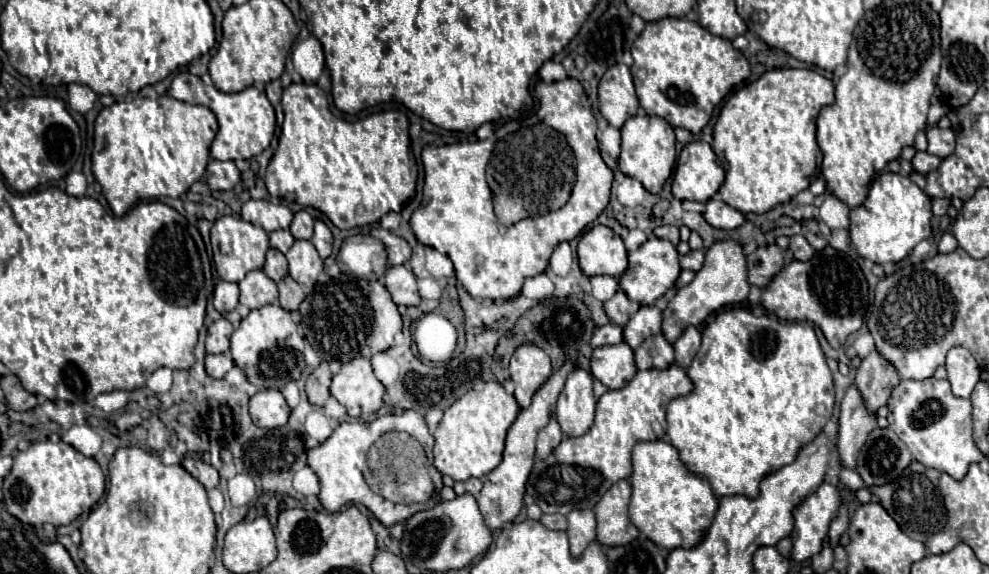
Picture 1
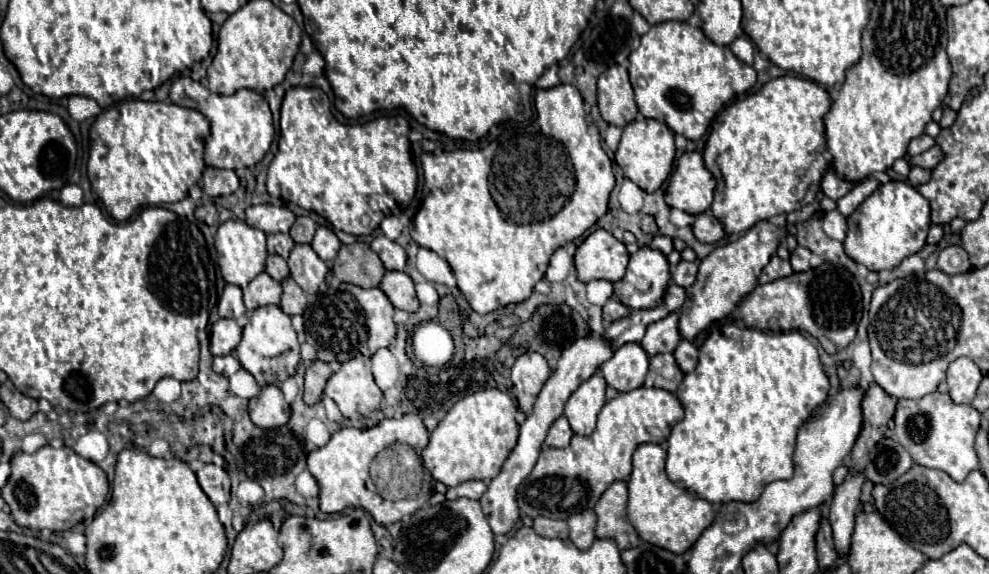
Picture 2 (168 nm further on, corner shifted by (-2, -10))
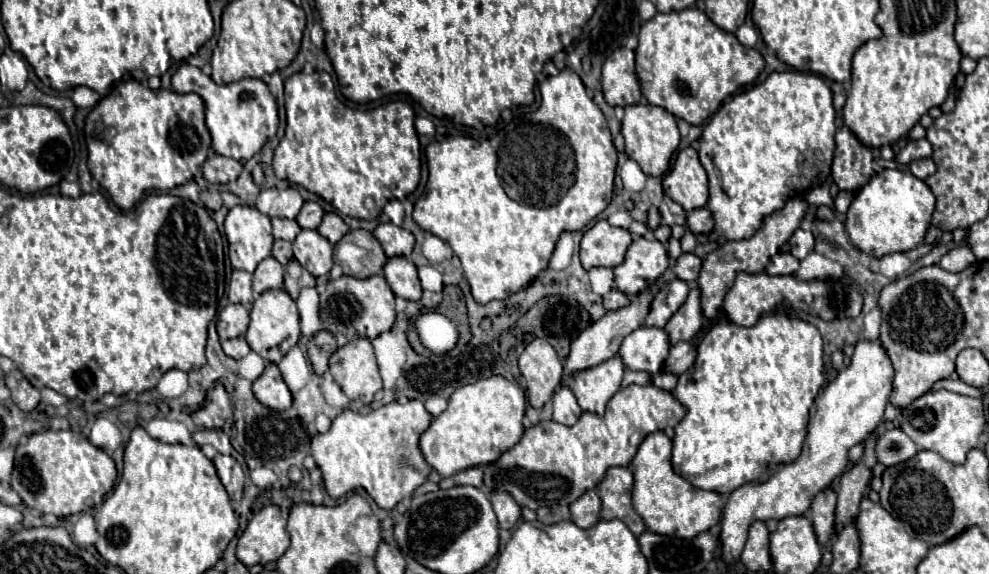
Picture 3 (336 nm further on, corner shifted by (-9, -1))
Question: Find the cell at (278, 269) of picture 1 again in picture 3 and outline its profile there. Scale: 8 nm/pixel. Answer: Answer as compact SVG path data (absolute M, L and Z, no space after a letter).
M274 241L272 257L274 257L280 265L288 265L288 261L292 259L292 245L290 245L288 241Z

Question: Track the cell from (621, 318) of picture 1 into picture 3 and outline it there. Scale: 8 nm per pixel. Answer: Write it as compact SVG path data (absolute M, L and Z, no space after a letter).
M612 289L610 293L604 295L604 307L608 311L618 311L618 309L626 307L628 303L630 303L630 299L622 291L618 291L618 289Z

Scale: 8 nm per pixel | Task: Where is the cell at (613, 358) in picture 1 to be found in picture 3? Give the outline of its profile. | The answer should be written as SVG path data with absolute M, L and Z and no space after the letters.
M640 327L622 341L618 355L626 369L654 375L664 365L668 349L670 343L664 329Z

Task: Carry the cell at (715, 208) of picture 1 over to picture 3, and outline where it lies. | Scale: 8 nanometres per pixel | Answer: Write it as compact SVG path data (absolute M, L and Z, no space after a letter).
M708 207L692 209L688 213L688 229L696 235L710 235L714 231L714 217Z

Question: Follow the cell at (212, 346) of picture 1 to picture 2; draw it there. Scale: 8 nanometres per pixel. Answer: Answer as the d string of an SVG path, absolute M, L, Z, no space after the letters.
M219 318L211 328L211 354L231 354L241 342L241 326L233 318Z

